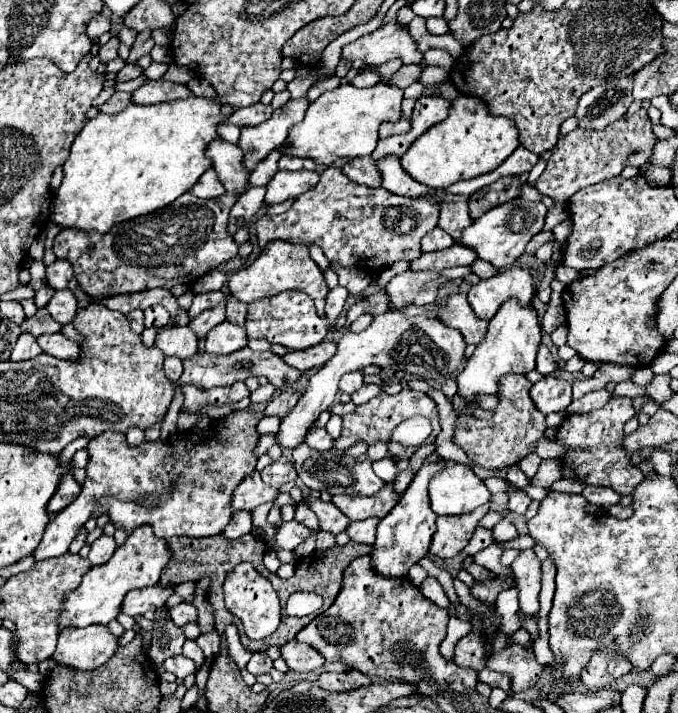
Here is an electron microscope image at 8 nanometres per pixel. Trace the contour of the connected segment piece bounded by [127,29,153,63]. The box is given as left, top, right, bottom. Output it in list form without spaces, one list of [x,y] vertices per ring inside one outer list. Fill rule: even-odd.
[[[145,29],[145,31],[137,33],[137,39],[135,39],[135,43],[131,45],[131,53],[129,53],[127,63],[135,63],[139,57],[143,57],[143,55],[151,53],[151,49],[153,49],[151,31],[149,31],[149,29]]]

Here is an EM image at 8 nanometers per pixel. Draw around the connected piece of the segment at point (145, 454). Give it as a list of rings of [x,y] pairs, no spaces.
[[[251,409],[235,411],[229,413],[225,421],[213,423],[207,427],[203,433],[175,433],[169,439],[157,439],[157,441],[143,441],[137,447],[131,447],[125,439],[123,433],[115,431],[105,431],[99,437],[95,437],[87,451],[91,455],[91,461],[87,465],[87,479],[83,483],[81,495],[65,507],[61,513],[49,521],[41,543],[33,551],[35,561],[41,559],[51,559],[51,557],[61,557],[67,553],[71,541],[77,537],[79,529],[97,515],[109,515],[109,523],[115,525],[115,529],[125,529],[127,535],[141,527],[149,525],[155,533],[155,537],[211,537],[223,533],[225,525],[233,517],[233,489],[251,473],[255,471],[257,465],[257,455],[253,449],[259,443],[259,433],[257,433],[257,415]]]

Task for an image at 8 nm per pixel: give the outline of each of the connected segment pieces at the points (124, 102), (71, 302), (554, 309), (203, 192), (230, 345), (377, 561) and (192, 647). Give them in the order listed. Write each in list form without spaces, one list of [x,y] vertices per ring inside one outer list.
[[[113,93],[109,97],[109,101],[105,101],[99,107],[99,113],[117,113],[121,109],[125,109],[131,103],[131,95],[129,93]]]
[[[55,291],[55,295],[47,303],[47,311],[57,323],[71,323],[77,313],[77,299],[69,291]]]
[[[554,278],[551,283],[551,303],[547,307],[547,313],[545,313],[545,321],[543,321],[543,331],[545,333],[553,333],[559,325],[565,323],[565,313],[563,313],[563,291],[565,291],[565,285]]]
[[[209,169],[209,173],[201,175],[197,185],[193,185],[191,193],[195,197],[201,197],[201,199],[215,199],[215,197],[221,197],[225,193],[225,187],[221,185],[215,169]]]
[[[223,321],[217,327],[213,327],[205,337],[205,351],[213,355],[227,355],[243,349],[245,345],[247,345],[245,327],[233,325],[229,321]]]
[[[431,463],[419,469],[415,479],[411,481],[409,489],[401,495],[401,501],[391,509],[387,517],[383,517],[377,525],[377,541],[375,551],[371,555],[371,567],[381,577],[405,577],[409,567],[415,565],[419,559],[423,559],[429,551],[431,537],[435,533],[435,519],[437,515],[429,509],[429,497],[427,497],[427,485],[429,477],[437,473],[437,469],[443,469],[443,463]]]
[[[187,639],[182,654],[194,661],[197,669],[205,662],[205,656],[196,641]]]

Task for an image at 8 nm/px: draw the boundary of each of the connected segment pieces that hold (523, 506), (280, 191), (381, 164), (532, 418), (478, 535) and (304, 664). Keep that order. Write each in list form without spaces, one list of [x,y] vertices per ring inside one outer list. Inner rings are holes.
[[[513,490],[509,493],[508,508],[519,515],[524,515],[531,504],[531,499],[522,491]]]
[[[277,171],[269,183],[267,183],[267,195],[265,195],[265,205],[281,203],[287,199],[297,199],[301,193],[313,189],[319,183],[319,173],[317,171]]]
[[[385,157],[385,161],[377,161],[377,167],[381,169],[383,175],[383,187],[395,195],[405,195],[405,197],[427,197],[433,195],[435,189],[417,183],[411,179],[401,163],[399,157]]]
[[[507,373],[499,379],[499,391],[497,399],[499,405],[491,411],[491,417],[457,417],[455,431],[453,431],[453,443],[459,445],[467,457],[483,467],[483,469],[503,469],[517,465],[523,457],[535,451],[537,443],[545,437],[545,415],[533,405],[529,397],[531,383],[525,375],[513,375]]]
[[[477,525],[477,529],[475,529],[475,533],[473,533],[473,537],[471,537],[471,541],[469,541],[469,545],[465,547],[465,555],[475,555],[475,553],[479,553],[481,549],[485,549],[485,547],[489,547],[491,543],[495,543],[495,537],[493,537],[493,529],[485,529],[485,527],[481,527],[481,525]]]
[[[295,639],[281,647],[281,657],[287,661],[291,671],[315,671],[325,663],[325,659],[311,645],[299,643]]]

